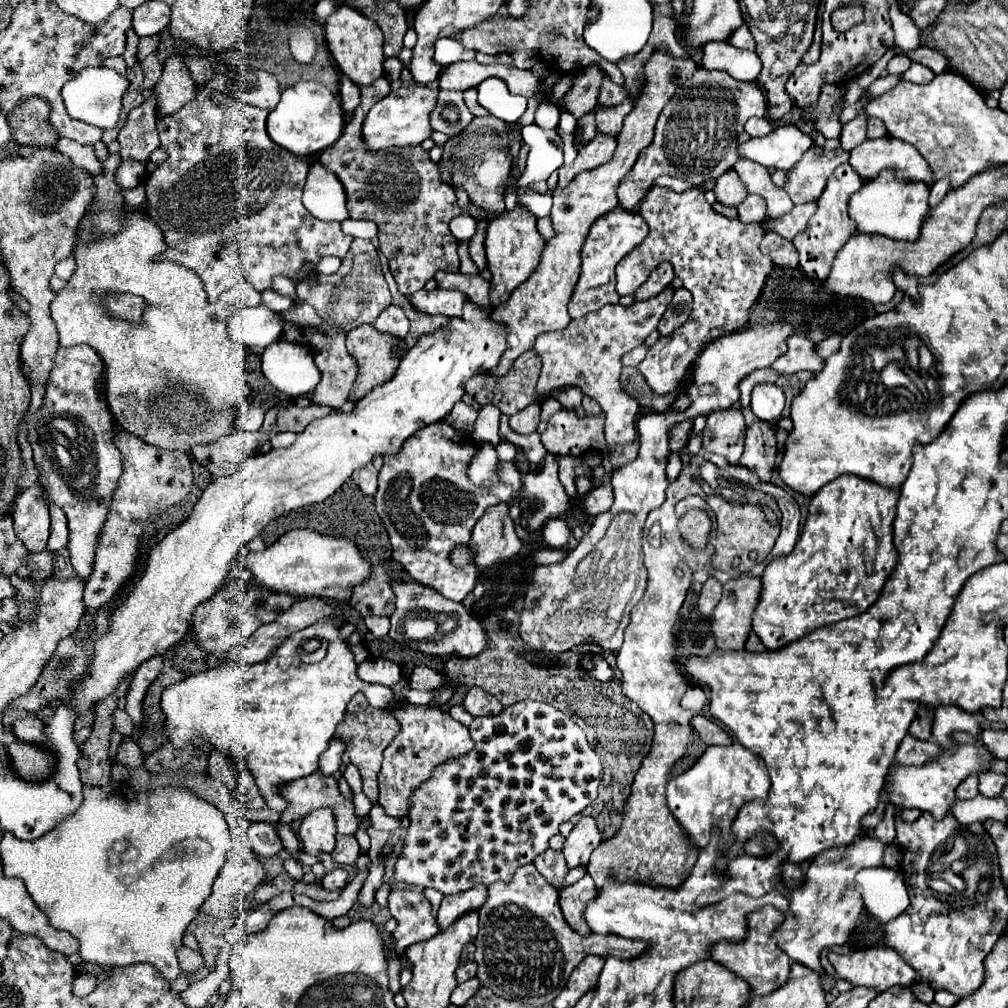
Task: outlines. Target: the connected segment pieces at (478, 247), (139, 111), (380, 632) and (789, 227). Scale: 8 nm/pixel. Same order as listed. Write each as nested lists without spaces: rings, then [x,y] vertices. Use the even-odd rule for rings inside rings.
[[[477,222],[477,232],[475,232],[475,236],[471,238],[471,244],[469,244],[469,258],[475,262],[475,266],[479,270],[483,270],[487,266],[487,262],[485,262],[485,246],[483,246],[485,228],[487,228],[487,222]]]
[[[151,96],[141,106],[129,112],[125,126],[119,132],[119,154],[123,160],[137,160],[145,164],[149,162],[151,152],[159,146],[159,136],[155,128],[155,106],[155,96]]]
[[[367,616],[365,618],[365,626],[367,626],[367,630],[375,638],[383,638],[389,632],[389,618],[383,618],[383,616]]]
[[[813,202],[797,204],[787,214],[783,214],[783,216],[763,220],[761,226],[763,226],[765,234],[767,232],[777,232],[779,236],[783,236],[787,240],[793,240],[799,232],[807,230],[807,222],[815,214],[815,208],[817,208],[817,204],[813,204]]]

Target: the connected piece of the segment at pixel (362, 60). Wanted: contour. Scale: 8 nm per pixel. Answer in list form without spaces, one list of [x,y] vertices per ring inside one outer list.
[[[349,6],[337,8],[325,22],[325,38],[339,70],[349,76],[359,88],[371,86],[377,78],[383,76],[383,32],[373,20],[361,16],[361,12]]]

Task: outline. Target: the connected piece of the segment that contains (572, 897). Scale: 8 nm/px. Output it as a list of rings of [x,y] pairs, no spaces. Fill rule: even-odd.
[[[585,874],[579,882],[575,882],[569,888],[563,888],[559,892],[559,904],[563,910],[563,916],[567,920],[567,924],[579,932],[581,936],[589,936],[591,930],[587,928],[587,922],[583,920],[583,912],[587,908],[587,904],[597,896],[597,888],[593,884],[593,878],[589,874]]]

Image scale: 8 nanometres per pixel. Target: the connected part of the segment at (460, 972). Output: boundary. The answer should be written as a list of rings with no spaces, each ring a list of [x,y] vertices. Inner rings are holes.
[[[471,962],[471,964],[463,964],[463,966],[459,966],[459,968],[457,968],[457,972],[455,972],[457,982],[461,984],[461,982],[465,982],[465,980],[473,978],[473,976],[475,976],[475,970],[477,970],[477,966],[475,966],[473,962]]]

